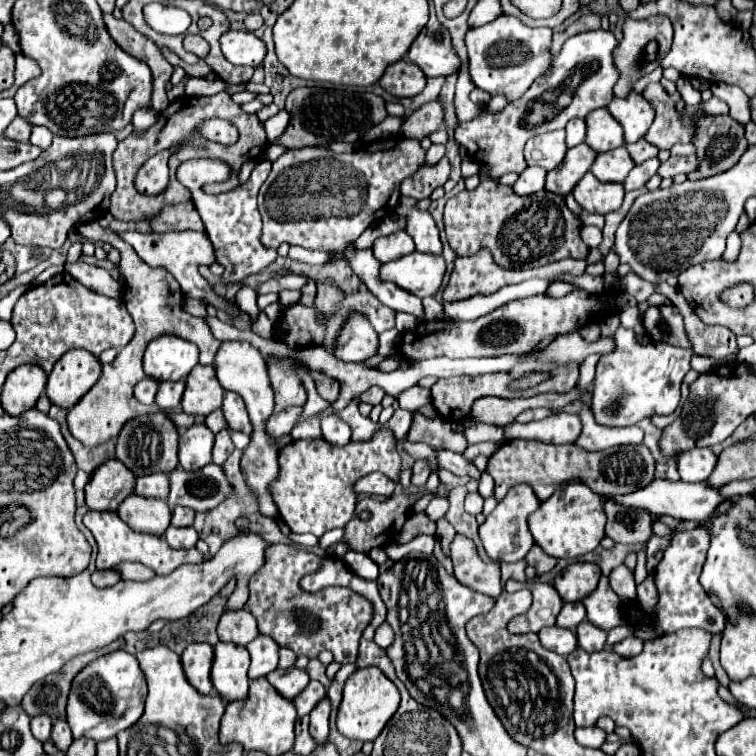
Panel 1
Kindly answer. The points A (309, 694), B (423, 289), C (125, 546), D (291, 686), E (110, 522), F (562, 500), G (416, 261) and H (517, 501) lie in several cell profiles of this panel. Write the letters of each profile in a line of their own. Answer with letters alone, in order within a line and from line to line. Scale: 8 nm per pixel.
A
B G
C E
D
F
H

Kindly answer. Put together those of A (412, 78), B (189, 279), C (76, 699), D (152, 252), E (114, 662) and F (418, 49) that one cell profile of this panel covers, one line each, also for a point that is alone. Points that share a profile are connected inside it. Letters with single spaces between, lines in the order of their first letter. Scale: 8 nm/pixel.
A
B D
C E
F

